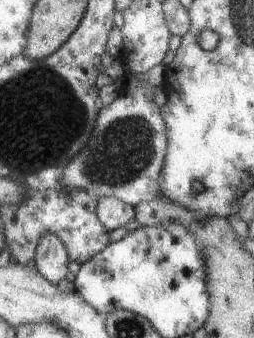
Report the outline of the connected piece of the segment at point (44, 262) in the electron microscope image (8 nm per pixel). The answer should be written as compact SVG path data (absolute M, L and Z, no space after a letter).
M51 233L42 235L35 246L33 262L38 274L50 284L64 284L69 262L64 245Z

